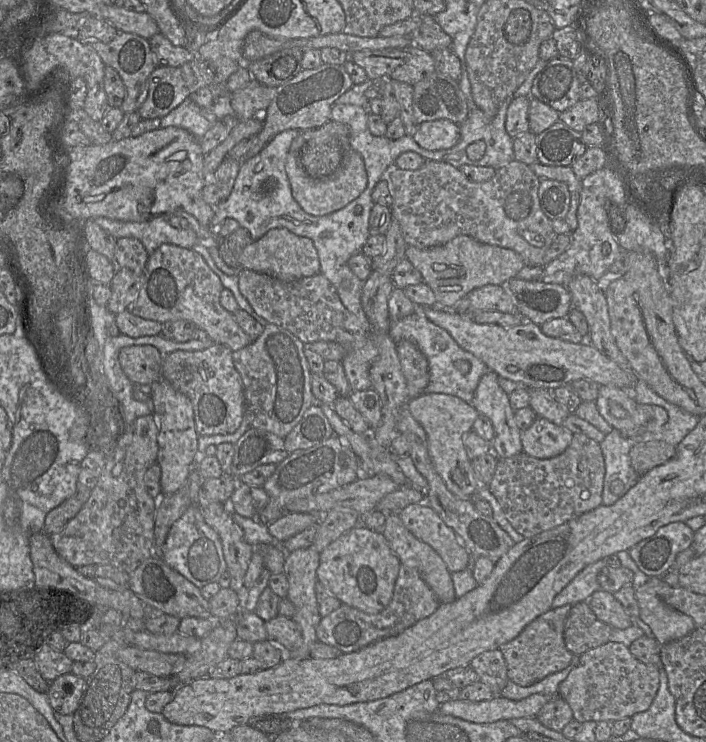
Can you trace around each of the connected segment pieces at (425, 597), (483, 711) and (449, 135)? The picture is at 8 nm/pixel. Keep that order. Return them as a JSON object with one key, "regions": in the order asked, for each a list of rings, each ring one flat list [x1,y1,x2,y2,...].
{"regions":[[[401,564,391,601,381,612,369,614,341,604,329,615,321,618,316,628,317,640,337,648,342,653,354,652,378,640,398,635,433,614,439,605,436,595,419,572,413,567]],[[532,694,521,700,511,700,494,695,489,700,468,702,451,699,439,705,440,711,469,722,483,724,499,720,534,718,540,709,553,697,544,694]],[[448,119,423,122,412,132,414,140,424,149,436,151,450,149,460,139,459,124]]]}

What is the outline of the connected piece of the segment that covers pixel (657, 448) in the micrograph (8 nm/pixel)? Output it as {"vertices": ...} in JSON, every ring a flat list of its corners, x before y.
{"vertices":[[650,440,635,444,630,450,631,466,644,475,656,466,666,463,676,454,676,446,664,441]]}

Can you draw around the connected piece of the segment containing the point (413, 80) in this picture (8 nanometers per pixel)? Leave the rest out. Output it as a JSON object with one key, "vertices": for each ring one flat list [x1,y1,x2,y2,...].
{"vertices":[[414,44,400,49,407,49,406,61,391,72,391,79,415,85,428,75,436,72,431,53]]}

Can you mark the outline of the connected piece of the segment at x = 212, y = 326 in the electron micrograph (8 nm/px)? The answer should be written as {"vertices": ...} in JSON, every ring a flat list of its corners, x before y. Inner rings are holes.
{"vertices":[[164,243,149,254,143,273,143,284,138,297,128,305,127,311,144,319,160,323,188,320,203,329,214,343,228,346,232,351,249,345,253,340,239,326,234,314,220,303,224,286,203,257,192,250]]}

